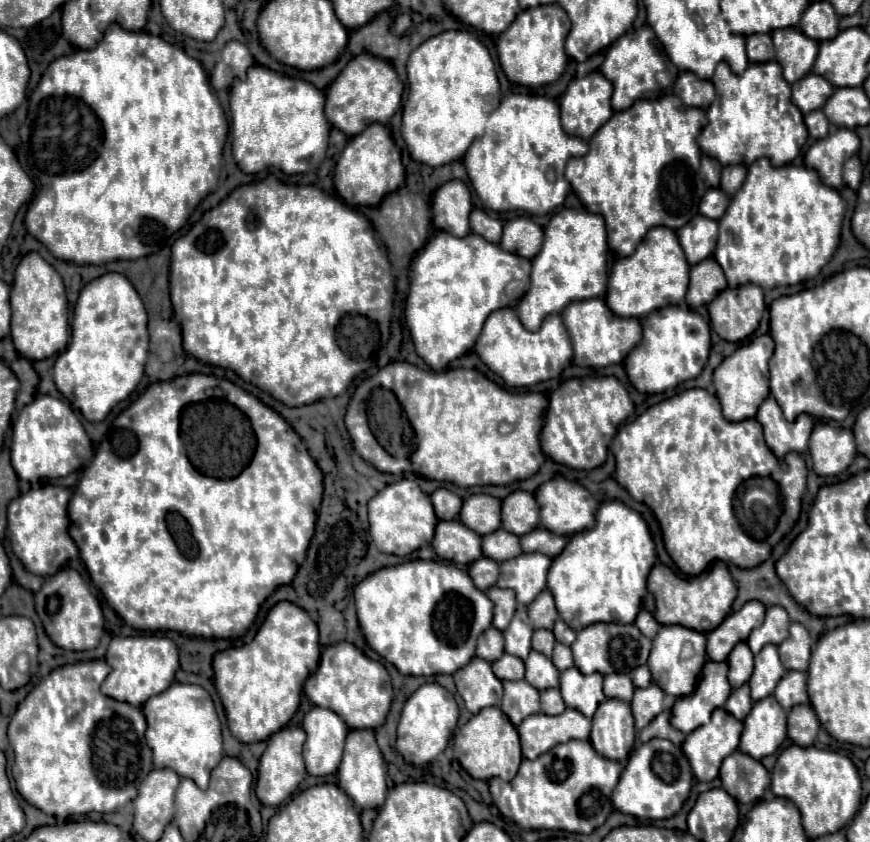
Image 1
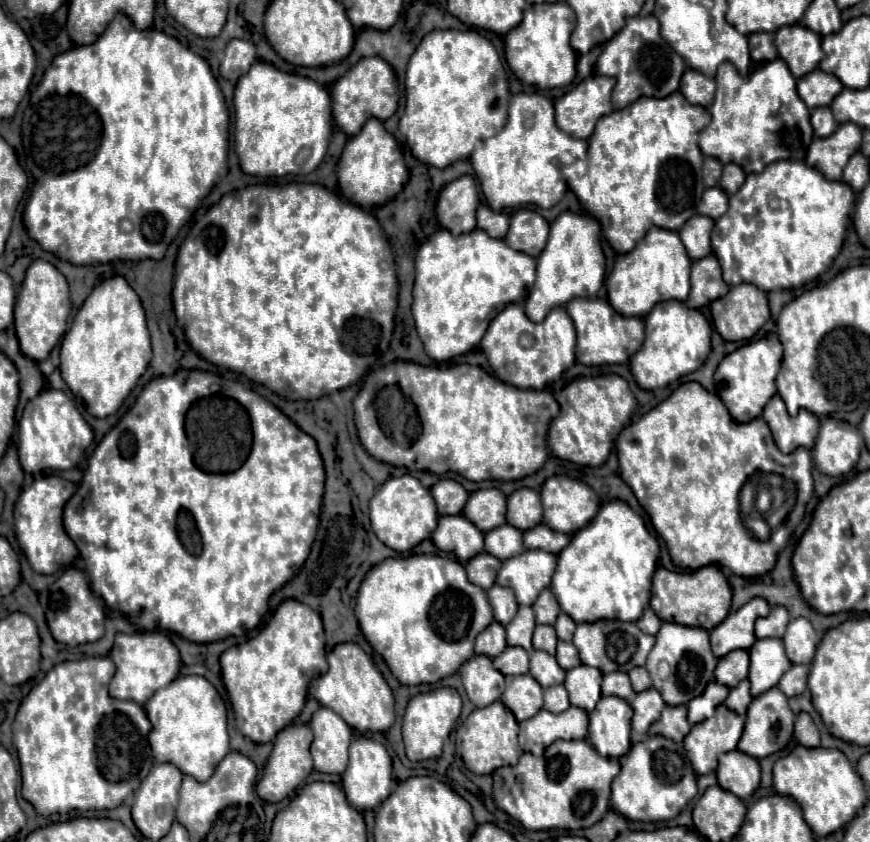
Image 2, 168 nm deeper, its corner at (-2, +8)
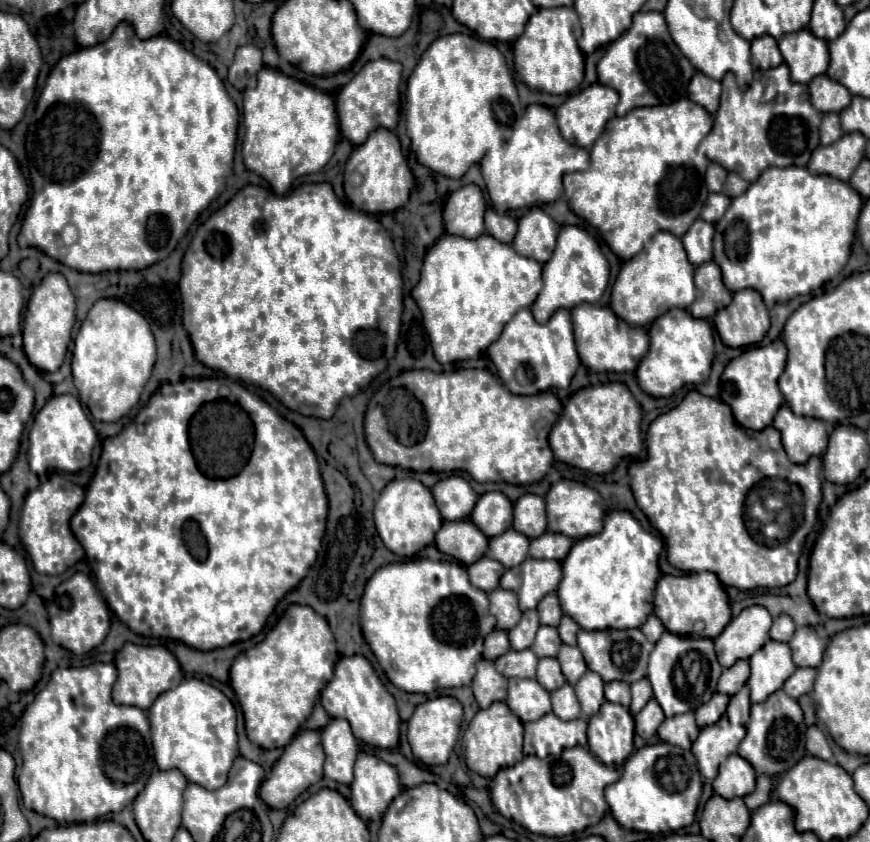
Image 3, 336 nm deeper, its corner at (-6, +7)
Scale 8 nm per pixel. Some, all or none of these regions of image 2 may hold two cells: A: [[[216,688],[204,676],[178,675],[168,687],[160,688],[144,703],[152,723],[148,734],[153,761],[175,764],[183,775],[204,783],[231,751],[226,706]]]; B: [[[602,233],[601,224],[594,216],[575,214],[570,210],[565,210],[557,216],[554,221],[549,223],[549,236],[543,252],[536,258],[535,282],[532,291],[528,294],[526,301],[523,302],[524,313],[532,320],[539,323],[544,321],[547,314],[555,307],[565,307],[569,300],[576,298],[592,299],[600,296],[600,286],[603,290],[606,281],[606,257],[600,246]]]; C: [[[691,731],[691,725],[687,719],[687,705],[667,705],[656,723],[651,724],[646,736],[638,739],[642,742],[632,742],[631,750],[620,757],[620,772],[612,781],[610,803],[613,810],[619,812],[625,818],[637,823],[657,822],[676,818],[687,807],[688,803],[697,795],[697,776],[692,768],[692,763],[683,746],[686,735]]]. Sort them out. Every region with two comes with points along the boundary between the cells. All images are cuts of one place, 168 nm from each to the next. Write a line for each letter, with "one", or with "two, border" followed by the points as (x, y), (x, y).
A: one
B: one
C: two, border (647, 735), (664, 735), (682, 743)

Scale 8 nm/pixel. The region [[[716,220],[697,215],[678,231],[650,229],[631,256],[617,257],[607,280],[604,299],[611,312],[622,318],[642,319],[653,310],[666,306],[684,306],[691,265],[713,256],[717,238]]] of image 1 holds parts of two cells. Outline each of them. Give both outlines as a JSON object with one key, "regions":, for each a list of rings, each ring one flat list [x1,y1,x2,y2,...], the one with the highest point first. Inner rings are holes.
{"regions":[[[701,215,694,216,694,219,676,231,688,265,698,264,698,262,713,256,718,232,717,221,706,219,706,216]],[[663,227,652,228,631,256,617,257,609,271,607,292,604,295,606,305,615,316,639,320,653,310,670,305,684,306,690,267,676,231]]]}

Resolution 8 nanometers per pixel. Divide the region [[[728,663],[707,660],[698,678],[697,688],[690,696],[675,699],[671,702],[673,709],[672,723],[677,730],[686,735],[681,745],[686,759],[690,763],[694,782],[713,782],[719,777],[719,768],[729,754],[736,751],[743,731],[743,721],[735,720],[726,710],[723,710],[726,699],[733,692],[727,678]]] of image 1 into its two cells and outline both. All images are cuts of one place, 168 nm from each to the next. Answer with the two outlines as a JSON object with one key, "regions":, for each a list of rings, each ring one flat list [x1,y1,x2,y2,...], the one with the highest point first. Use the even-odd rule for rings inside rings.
{"regions":[[[707,660,698,678,697,688,690,696,671,702,672,723,685,735,710,722,713,712,724,707,733,692,727,678,728,663]],[[723,707,717,708,711,716,710,722,686,735,685,742,681,745,686,759,690,763,694,782,704,782,704,785,713,782,719,777,719,768,729,754,736,751,742,736,743,721,735,720]]]}

